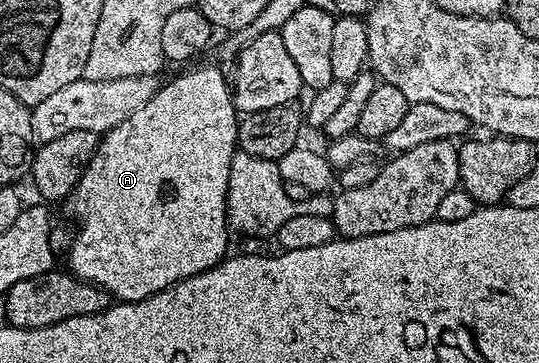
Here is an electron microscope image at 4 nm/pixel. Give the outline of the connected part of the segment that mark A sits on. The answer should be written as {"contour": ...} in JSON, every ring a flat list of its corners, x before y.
{"contour":[[191,66,191,67,190,67,190,68,189,68,189,69,186,69,186,70,190,70,190,69,191,69,191,71,186,71,186,72,184,72,184,73,183,73,183,75,178,75,178,76,176,76,176,77,175,77,175,79,170,79,170,80,168,80,168,81,167,81,167,83,166,83,166,80,165,80,165,82,163,82,163,83,162,83,162,84,161,84,161,86,159,86,159,89,158,89,158,91,157,91,157,93,155,93,155,95,154,95,154,96,152,96,152,97,151,97,151,99,149,99,149,100,148,100,148,101,144,101,144,105,140,105,140,109,136,109,136,113,132,113,132,117,128,117,128,118,127,118,127,119,125,119,125,120,124,120,124,121,120,121,120,125,116,125,116,129,112,129,112,130,111,130,111,131,107,131,107,132,105,132,105,134,103,134,103,135,102,135,102,136,101,136,101,138,99,138,99,141,98,141,98,148,97,148,97,149,96,149,96,153,95,153,95,154,94,154,94,156,93,156,93,157,92,157,92,161,91,161,91,162,90,162,90,163,89,163,89,164,88,164,88,165,87,165,87,167,86,167,86,168,85,168,85,169,84,169,84,173,83,173,83,174,82,174,82,176,81,176,81,177,80,177,80,181,79,181,79,182,78,182,78,184,76,184,76,185,75,185,75,186,74,186,74,192,72,192,72,194,70,194,70,198,69,198,69,200,68,200,68,206,70,206,70,211,71,211,71,213,72,213,72,214,74,214,74,219,75,219,75,221,76,221,76,222,78,222,78,240,76,240,76,241,75,241,75,243,74,243,74,244,72,244,72,245,71,245,71,247,70,247,70,264,68,264,68,270,69,270,69,272,70,272,70,274,72,274,72,275,75,275,75,277,77,277,77,278,78,278,78,279,83,279,83,280,84,280,84,282,86,282,86,283,95,283,95,284,96,284,96,285,97,285,97,287,103,287,103,288,104,288,104,290,105,290,105,291,106,291,106,292,107,292,107,293,109,293,109,294,110,294,110,296,111,296,111,297,113,297,113,298,114,298,114,299,115,299,115,300,117,300,117,302,119,302,119,303,135,303,135,302,136,302,136,301,144,301,144,297,152,297,152,296,153,296,153,295,155,295,155,294,156,294,156,293,160,293,160,292,161,292,161,291,163,291,163,290,164,290,164,289,168,289,168,288,169,288,169,287,170,287,170,286,171,286,171,285,172,285,172,284,174,284,174,283,179,283,179,282,180,282,180,281,184,281,184,280,185,280,185,279,187,279,187,278,188,278,188,277,192,277,192,276,193,276,193,275,195,275,195,274,196,274,196,273,204,273,204,272,205,272,205,271,207,271,207,270,208,270,208,269,212,269,212,268,213,268,213,267,215,267,215,265,216,265,216,264,218,264,218,263,220,263,220,262,222,262,222,260,223,260,223,259,225,259,225,258,227,258,227,255,228,255,228,251,226,251,226,242,228,242,228,241,229,241,229,239,230,239,230,238,232,238,232,232,231,232,231,230,230,230,230,228,229,228,229,226,228,226,228,224,227,224,227,221,226,221,226,194,227,194,227,193,228,193,228,173,229,173,229,172,230,172,230,166,231,166,231,165,232,165,232,157,233,157,233,156,234,156,234,152,235,152,235,151,237,151,237,150,238,150,238,121,239,121,239,118,240,118,240,113,239,113,239,111,237,111,237,110,236,110,236,108,234,108,234,96,233,96,233,94,232,94,232,87,231,87,231,84,230,84,230,83,229,83,229,82,228,82,228,79,227,79,227,76,226,76,226,79,225,79,225,77,224,77,224,76,222,76,222,71,221,71,221,69,220,69,220,68,218,68,218,67,194,67,194,68,193,68,193,67,194,67,194,66]]}

